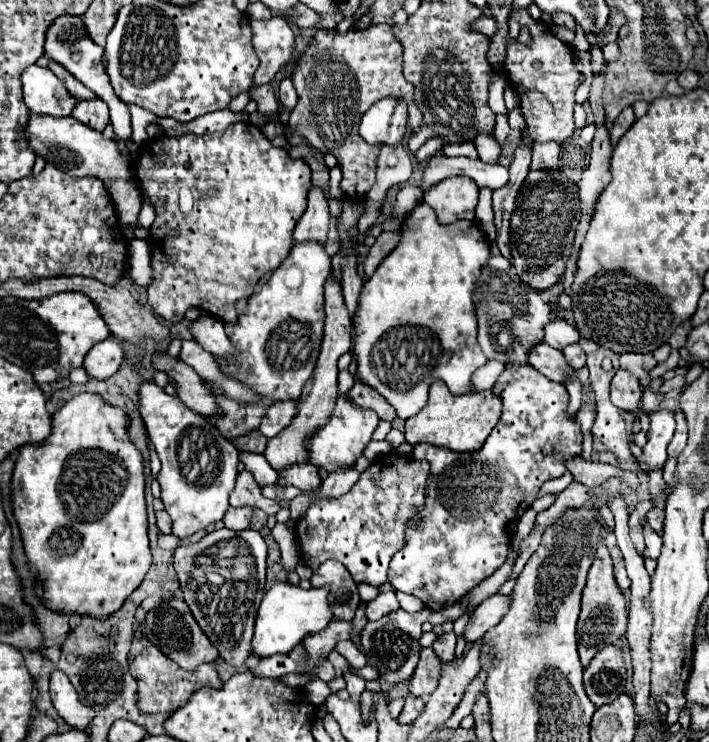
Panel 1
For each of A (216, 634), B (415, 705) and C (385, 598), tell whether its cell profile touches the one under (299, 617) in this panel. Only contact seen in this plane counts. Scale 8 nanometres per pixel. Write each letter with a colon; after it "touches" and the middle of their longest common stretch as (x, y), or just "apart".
A: touches (255, 618)
B: apart
C: apart

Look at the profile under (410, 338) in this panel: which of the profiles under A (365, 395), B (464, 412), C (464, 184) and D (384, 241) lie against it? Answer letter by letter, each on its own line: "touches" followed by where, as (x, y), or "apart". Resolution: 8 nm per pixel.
A: touches (379, 393)
B: touches (428, 391)
C: touches (440, 222)
D: touches (385, 256)

